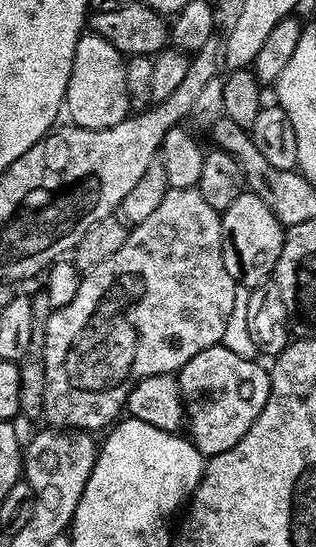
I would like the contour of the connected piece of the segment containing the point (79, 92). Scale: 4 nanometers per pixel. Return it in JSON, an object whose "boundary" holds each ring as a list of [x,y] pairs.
{"boundary":[[[84,33],[76,43],[76,49],[74,50],[72,71],[69,73],[69,81],[66,84],[66,102],[64,104],[66,113],[69,113],[71,119],[69,119],[75,126],[82,128],[111,128],[112,125],[118,125],[120,121],[126,119],[129,116],[131,106],[130,98],[127,93],[127,75],[126,75],[126,61],[125,58],[119,53],[119,51],[112,45],[108,44],[104,38],[93,33]]]}

